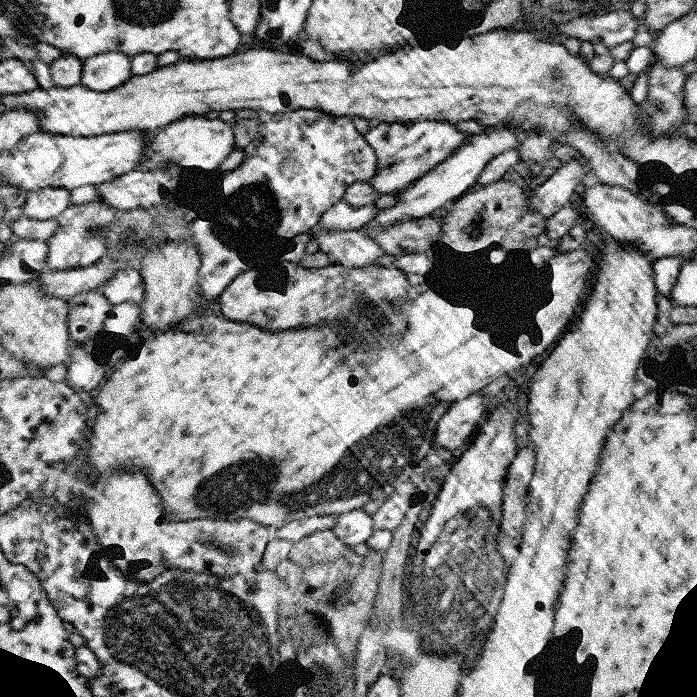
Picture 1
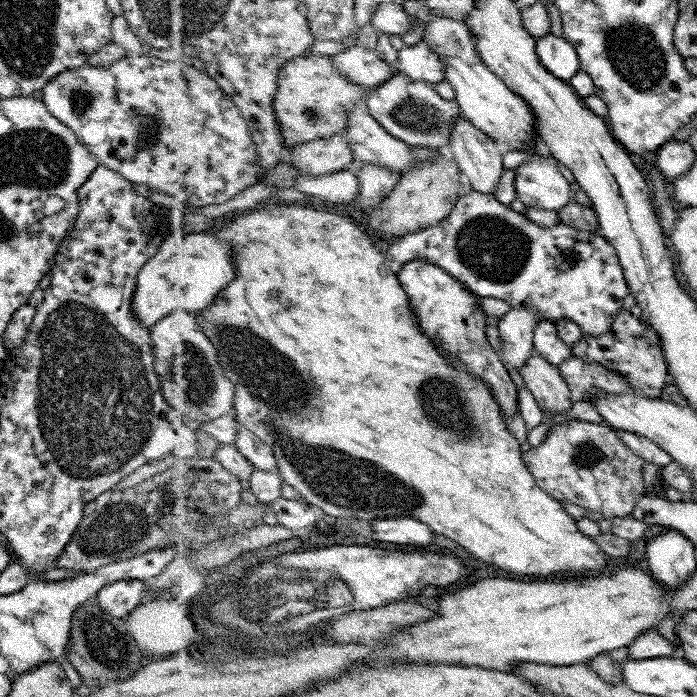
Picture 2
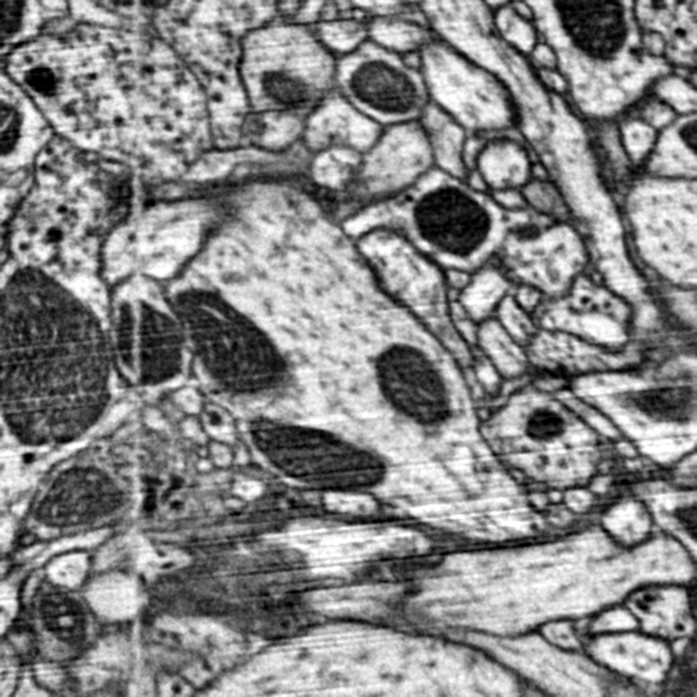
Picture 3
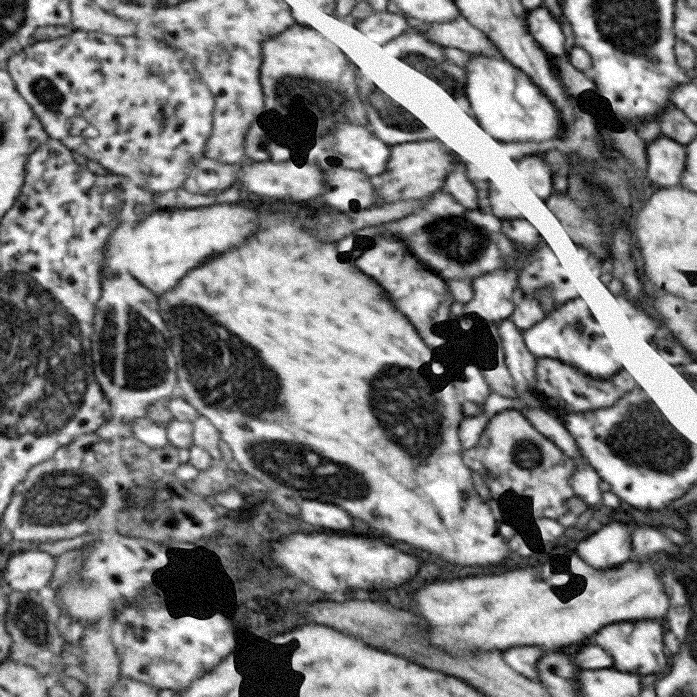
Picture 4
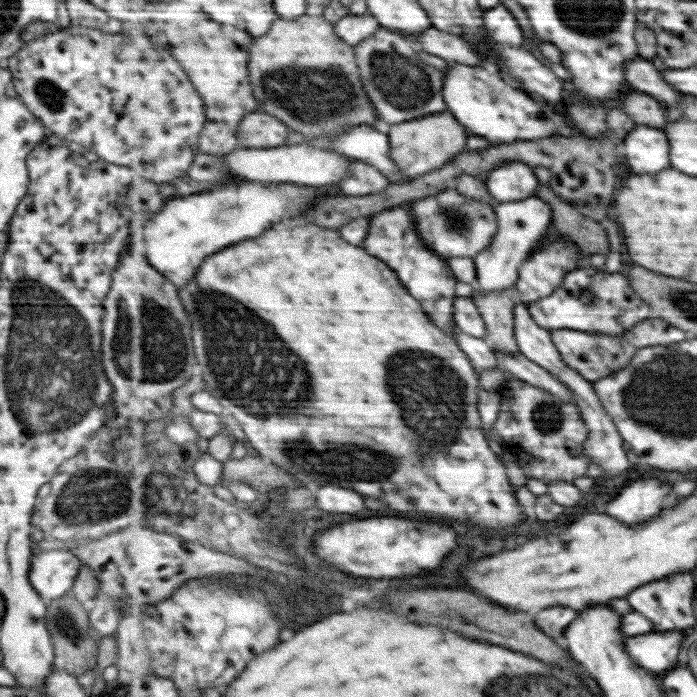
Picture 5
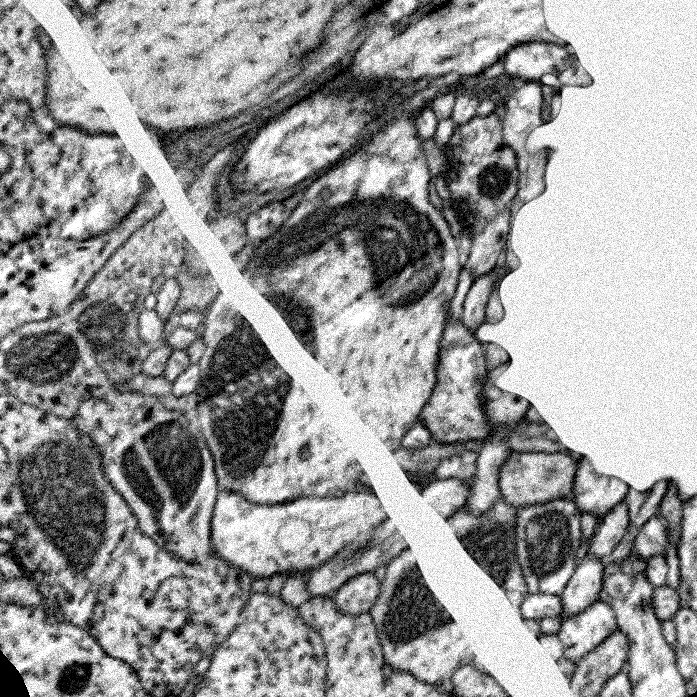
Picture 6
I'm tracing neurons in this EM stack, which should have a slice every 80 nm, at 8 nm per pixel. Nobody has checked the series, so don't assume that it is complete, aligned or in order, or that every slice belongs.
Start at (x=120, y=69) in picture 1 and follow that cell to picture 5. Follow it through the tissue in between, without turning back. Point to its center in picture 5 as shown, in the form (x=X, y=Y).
(x=502, y=26)

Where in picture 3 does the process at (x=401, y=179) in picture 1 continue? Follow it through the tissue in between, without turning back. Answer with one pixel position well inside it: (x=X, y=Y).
(x=593, y=313)

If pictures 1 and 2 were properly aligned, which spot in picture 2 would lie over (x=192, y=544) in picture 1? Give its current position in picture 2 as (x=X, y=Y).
(x=178, y=350)

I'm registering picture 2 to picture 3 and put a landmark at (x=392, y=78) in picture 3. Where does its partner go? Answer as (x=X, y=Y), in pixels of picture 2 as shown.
(x=432, y=106)

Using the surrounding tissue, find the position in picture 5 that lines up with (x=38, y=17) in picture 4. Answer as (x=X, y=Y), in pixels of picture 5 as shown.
(x=34, y=13)

